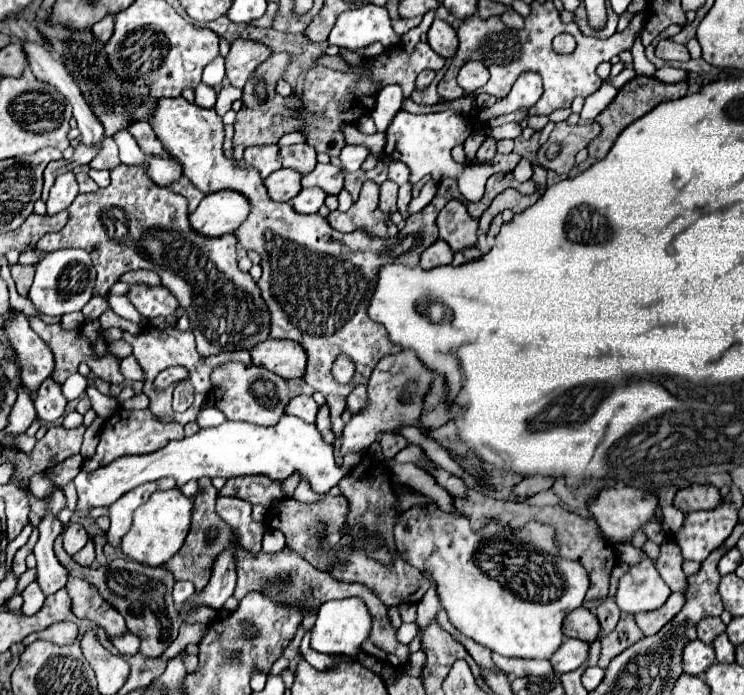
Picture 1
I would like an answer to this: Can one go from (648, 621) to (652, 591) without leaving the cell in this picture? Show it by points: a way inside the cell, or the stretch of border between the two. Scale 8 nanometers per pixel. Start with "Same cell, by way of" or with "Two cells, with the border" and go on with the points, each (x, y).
Two cells, with the border (634, 615), (639, 614), (640, 612), (649, 612), (661, 608), (666, 603), (666, 600), (668, 600), (668, 598), (670, 597), (671, 592)

